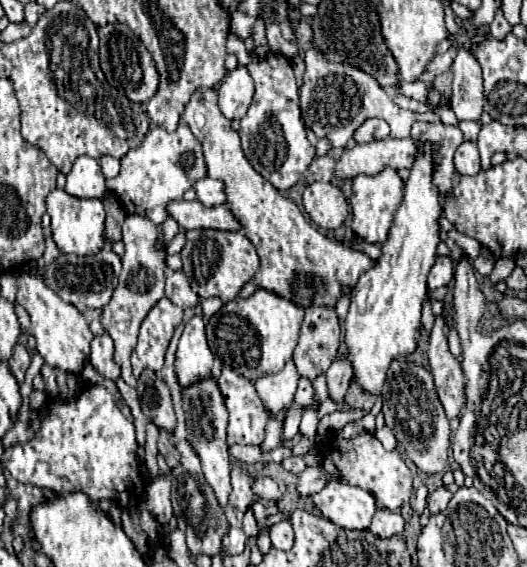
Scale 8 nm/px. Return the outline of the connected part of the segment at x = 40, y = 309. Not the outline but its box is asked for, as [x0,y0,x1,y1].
[16,275,94,373]

